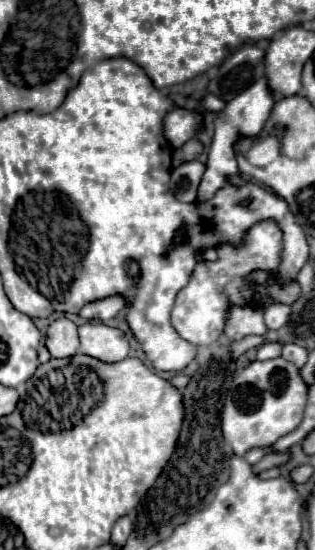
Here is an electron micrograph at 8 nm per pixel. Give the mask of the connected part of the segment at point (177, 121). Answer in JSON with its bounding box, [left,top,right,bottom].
[164,109,202,149]

